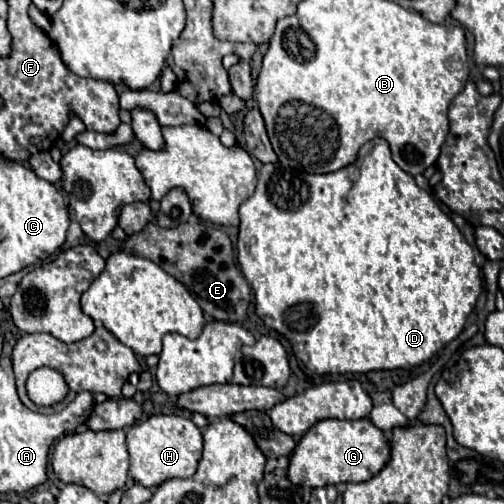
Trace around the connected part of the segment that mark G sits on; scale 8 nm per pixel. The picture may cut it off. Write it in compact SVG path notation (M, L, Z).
M369 418L363 420L321 420L311 426L295 446L287 478L297 486L321 488L339 482L365 482L375 476L389 456L385 434L375 428Z

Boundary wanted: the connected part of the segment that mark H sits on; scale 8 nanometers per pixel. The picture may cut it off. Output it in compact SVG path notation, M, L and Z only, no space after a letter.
M157 414L145 422L137 422L127 430L127 452L129 452L129 474L137 484L145 488L157 488L169 478L191 478L197 472L201 458L201 430L183 416Z

